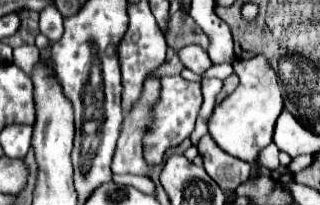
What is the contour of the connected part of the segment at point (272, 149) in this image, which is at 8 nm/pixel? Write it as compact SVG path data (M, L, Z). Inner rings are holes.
M268 144L266 150L260 152L260 158L258 158L254 164L264 164L264 166L268 166L268 168L272 168L272 170L278 170L278 168L280 168L278 154L280 154L278 146L276 146L276 144Z

